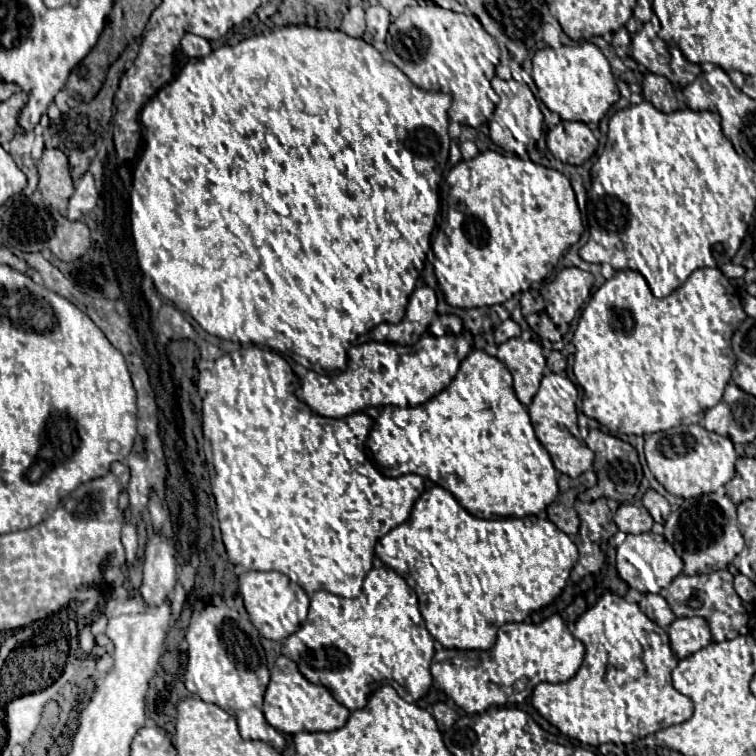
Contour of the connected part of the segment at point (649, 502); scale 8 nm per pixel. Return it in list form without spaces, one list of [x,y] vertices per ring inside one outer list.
[[[649,489],[645,495],[643,495],[643,507],[647,507],[647,511],[651,513],[651,517],[657,521],[657,523],[665,523],[669,513],[671,513],[671,507],[669,507],[669,501],[659,495],[657,491]]]

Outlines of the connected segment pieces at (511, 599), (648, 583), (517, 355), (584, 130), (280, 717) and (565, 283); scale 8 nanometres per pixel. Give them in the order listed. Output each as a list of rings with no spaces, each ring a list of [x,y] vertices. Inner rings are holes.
[[[433,485],[427,491],[423,491],[423,495],[417,499],[417,503],[411,511],[411,517],[405,523],[401,523],[399,527],[391,529],[383,539],[377,541],[375,555],[383,561],[383,565],[391,567],[395,573],[399,573],[407,581],[409,587],[415,589],[415,593],[419,597],[419,611],[425,619],[427,631],[431,633],[431,637],[435,641],[439,641],[447,649],[491,649],[495,645],[495,635],[497,635],[499,625],[503,625],[507,621],[524,622],[537,609],[547,607],[551,601],[555,601],[561,595],[561,591],[565,589],[565,583],[569,579],[569,573],[575,567],[577,557],[579,557],[577,547],[569,539],[569,535],[563,533],[561,529],[557,529],[555,523],[551,523],[549,519],[539,519],[537,515],[527,515],[527,517],[521,517],[521,519],[479,519],[479,517],[469,515],[459,505],[459,501],[453,497],[453,493],[439,487],[439,485]]]
[[[641,533],[641,535],[627,535],[621,547],[616,549],[616,570],[625,583],[639,589],[641,593],[657,594],[669,587],[669,583],[677,575],[683,573],[683,561],[663,535]]]
[[[515,337],[499,345],[497,357],[503,359],[513,375],[517,399],[523,405],[531,405],[545,371],[541,345],[537,341],[523,341],[521,337]]]
[[[561,123],[546,133],[546,145],[551,154],[569,165],[583,165],[597,149],[597,139],[585,123]]]
[[[281,655],[273,669],[263,701],[265,719],[283,733],[295,735],[299,731],[337,731],[349,719],[349,709],[343,707],[323,685],[311,683],[289,655]]]
[[[567,267],[551,283],[535,285],[527,293],[523,293],[521,297],[523,317],[541,339],[561,341],[561,337],[569,331],[569,325],[575,319],[575,315],[581,311],[583,303],[591,297],[591,287],[593,287],[591,273],[581,271],[577,267]]]

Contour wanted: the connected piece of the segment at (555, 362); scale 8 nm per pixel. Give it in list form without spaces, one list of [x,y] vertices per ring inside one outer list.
[[[551,351],[551,355],[547,357],[547,367],[549,367],[553,373],[563,373],[565,367],[567,367],[567,359],[565,359],[559,351]]]

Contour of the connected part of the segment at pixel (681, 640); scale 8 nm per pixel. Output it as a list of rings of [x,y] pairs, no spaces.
[[[683,617],[675,619],[669,629],[669,639],[671,639],[671,649],[679,659],[685,659],[699,649],[707,647],[711,643],[711,633],[709,625],[703,617]]]

